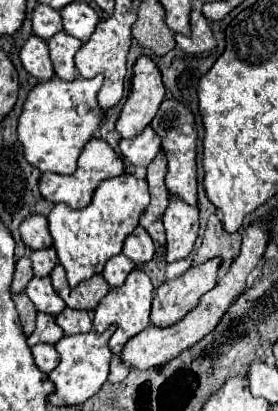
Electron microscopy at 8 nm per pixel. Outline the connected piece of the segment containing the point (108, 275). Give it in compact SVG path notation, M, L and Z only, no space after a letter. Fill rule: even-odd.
M115 255L113 259L109 259L109 263L105 263L105 269L101 275L109 283L109 287L119 287L133 267L135 267L135 263L129 257Z

